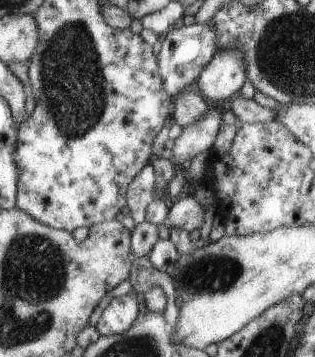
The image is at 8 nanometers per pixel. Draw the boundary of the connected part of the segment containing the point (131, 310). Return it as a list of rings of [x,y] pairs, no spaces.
[[[134,293],[112,297],[96,323],[100,336],[129,330],[139,315],[139,301]]]

